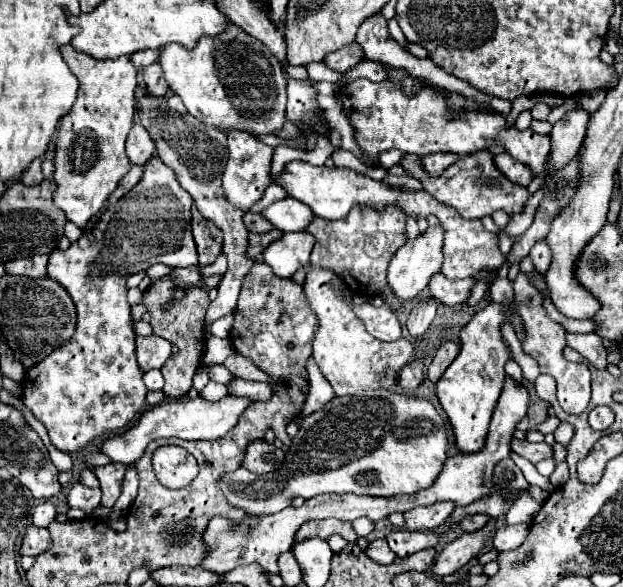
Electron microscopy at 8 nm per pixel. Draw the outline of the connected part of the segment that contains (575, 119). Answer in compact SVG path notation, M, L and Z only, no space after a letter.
M577 106L575 110L569 110L551 130L551 168L545 176L545 184L551 178L551 172L555 168L563 168L579 150L583 144L583 136L587 134L587 118L591 114Z

